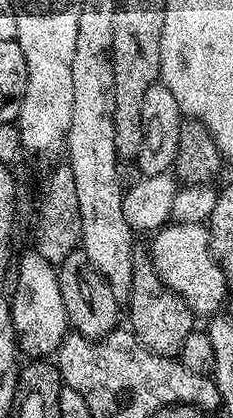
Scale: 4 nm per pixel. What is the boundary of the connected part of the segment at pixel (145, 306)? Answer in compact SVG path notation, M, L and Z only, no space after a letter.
M137 256L132 276L132 290L126 302L126 317L129 317L130 328L136 338L152 352L163 357L176 357L186 335L194 331L194 314L192 308L182 300L172 288L158 275L147 256Z

